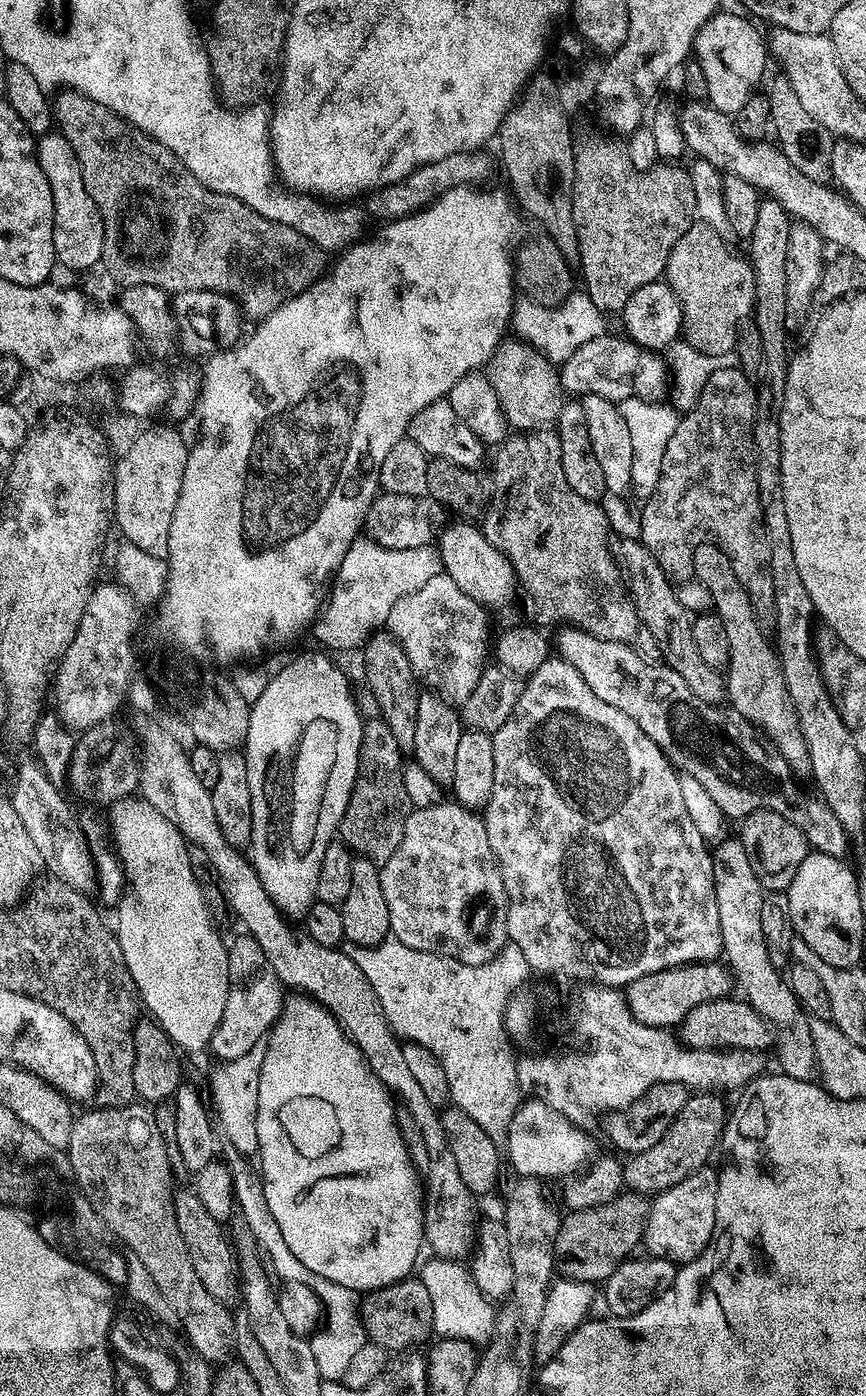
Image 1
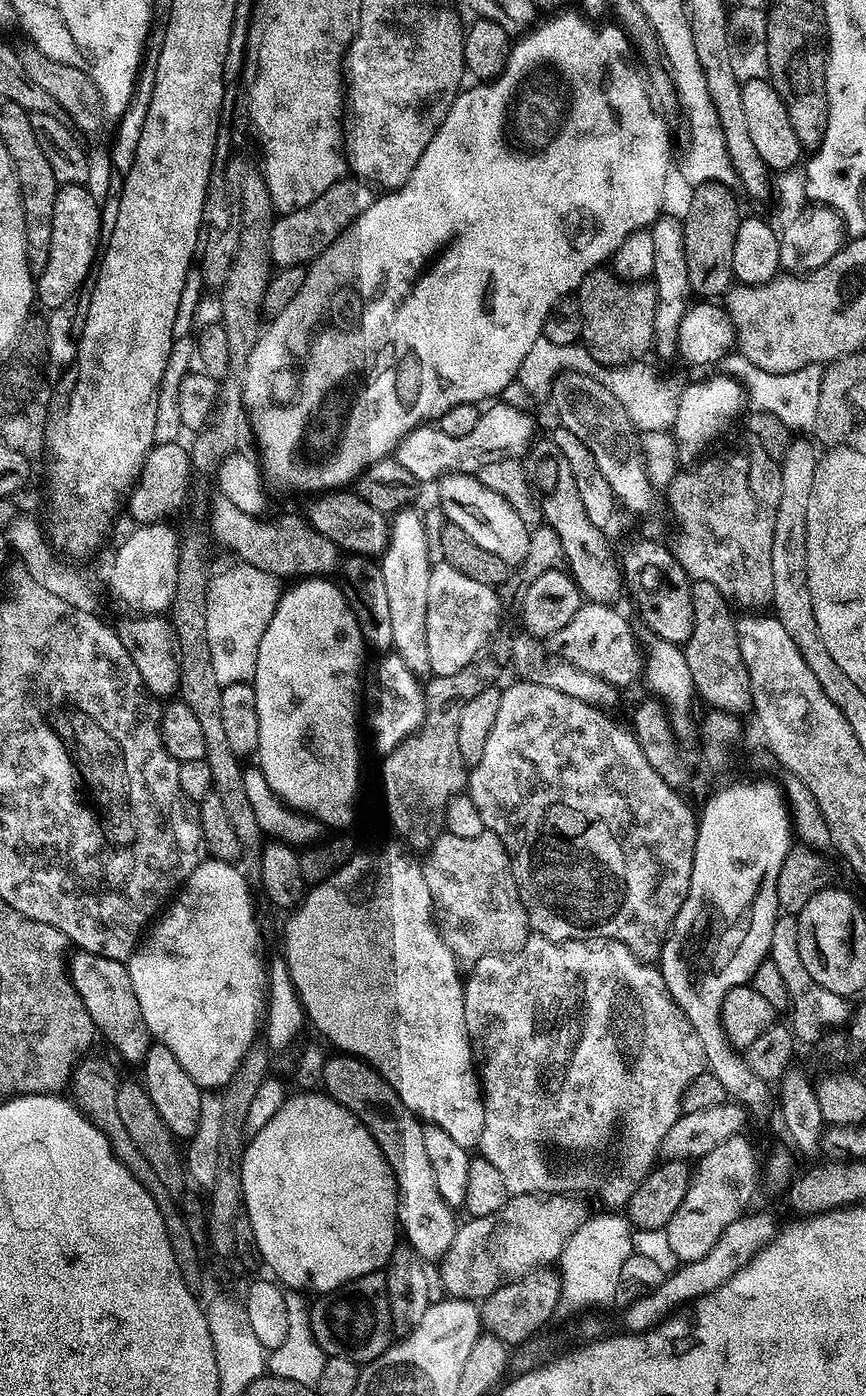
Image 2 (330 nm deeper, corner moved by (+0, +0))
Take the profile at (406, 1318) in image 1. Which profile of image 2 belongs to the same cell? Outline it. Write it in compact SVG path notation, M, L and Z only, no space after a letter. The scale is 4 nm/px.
M383 1271L371 1272L343 1288L317 1295L311 1301L310 1326L325 1357L345 1356L363 1366L381 1356L390 1347L388 1331L391 1316L390 1306L387 1304L386 1282Z

